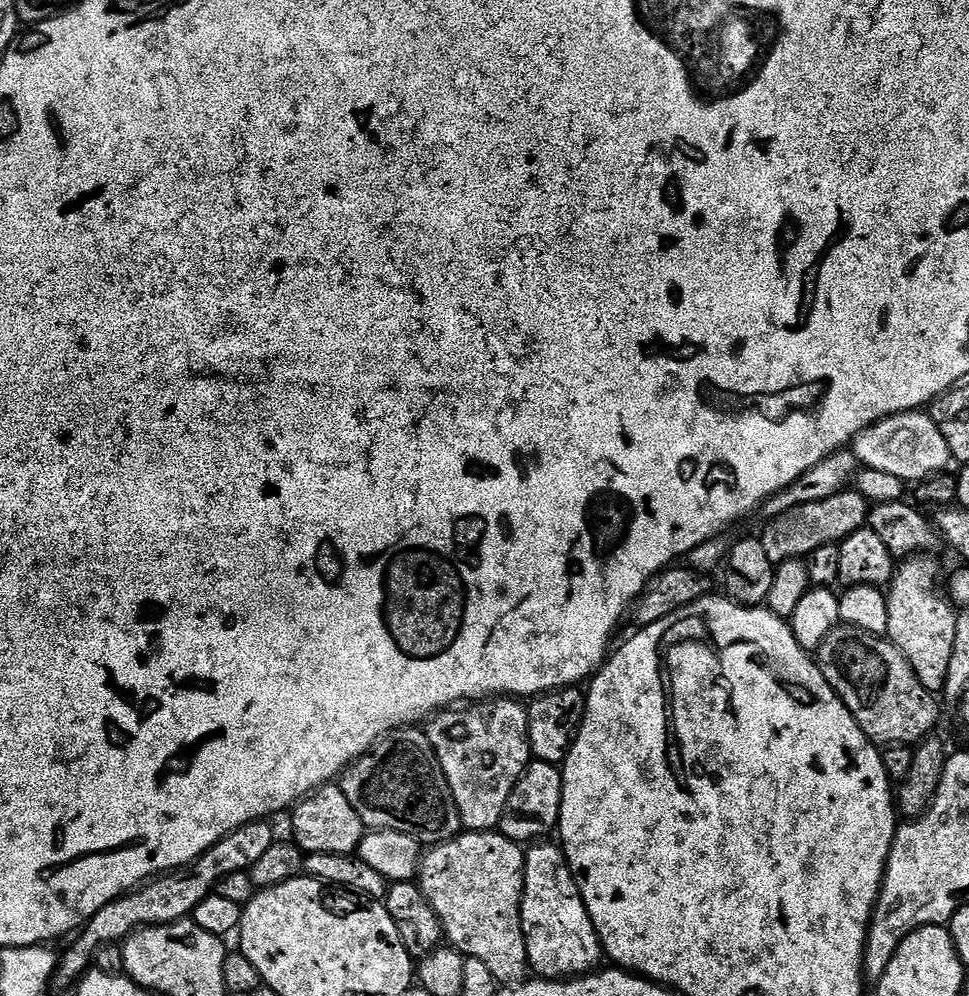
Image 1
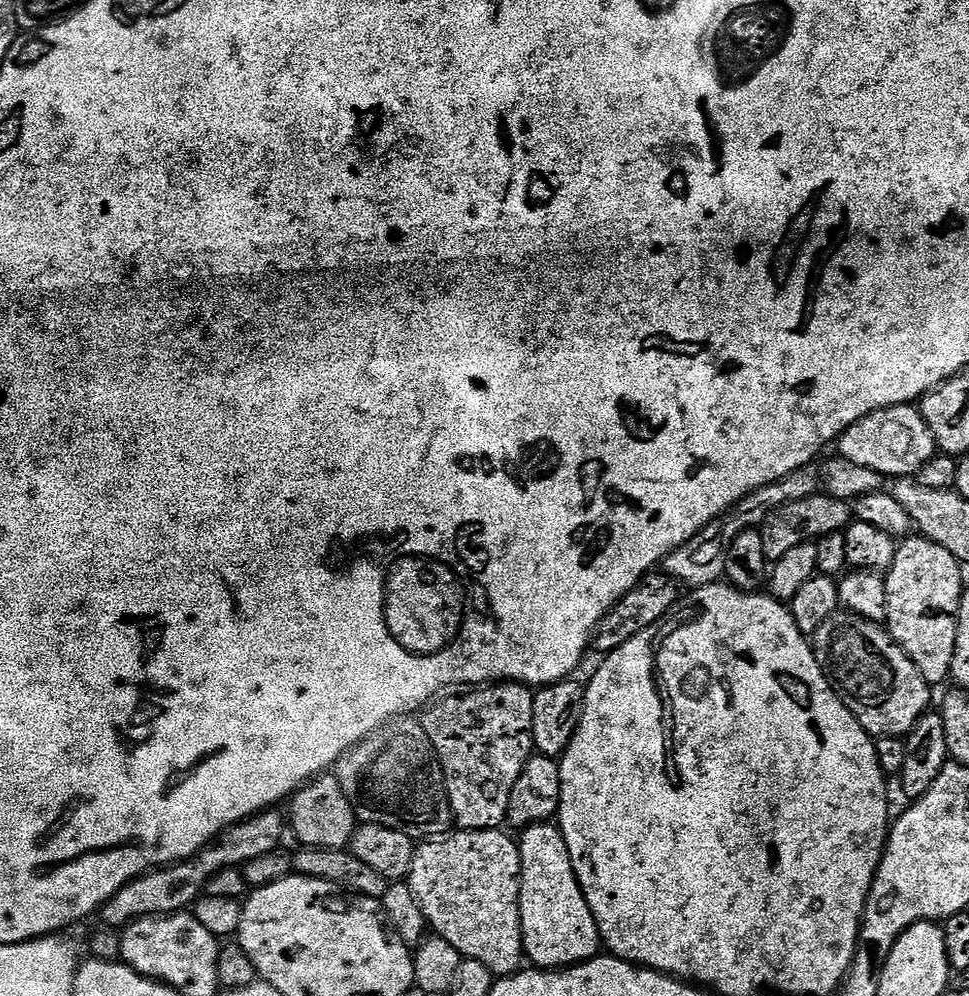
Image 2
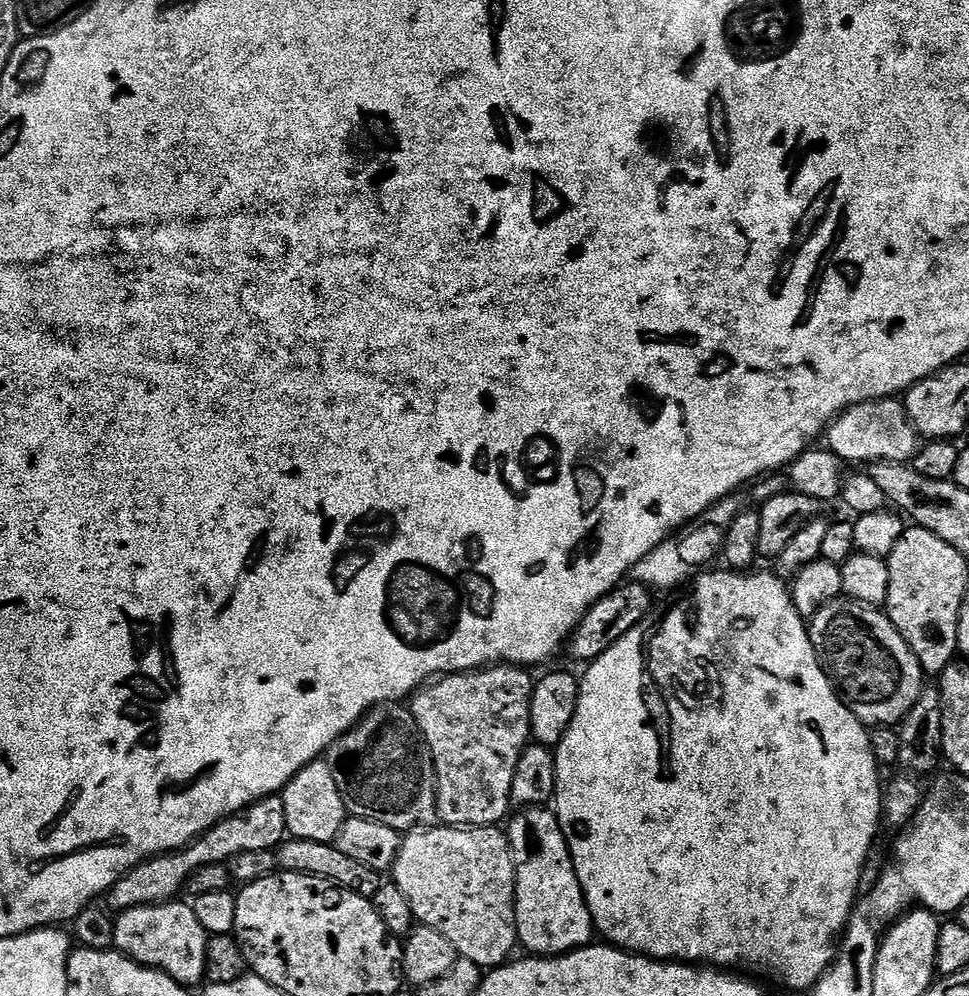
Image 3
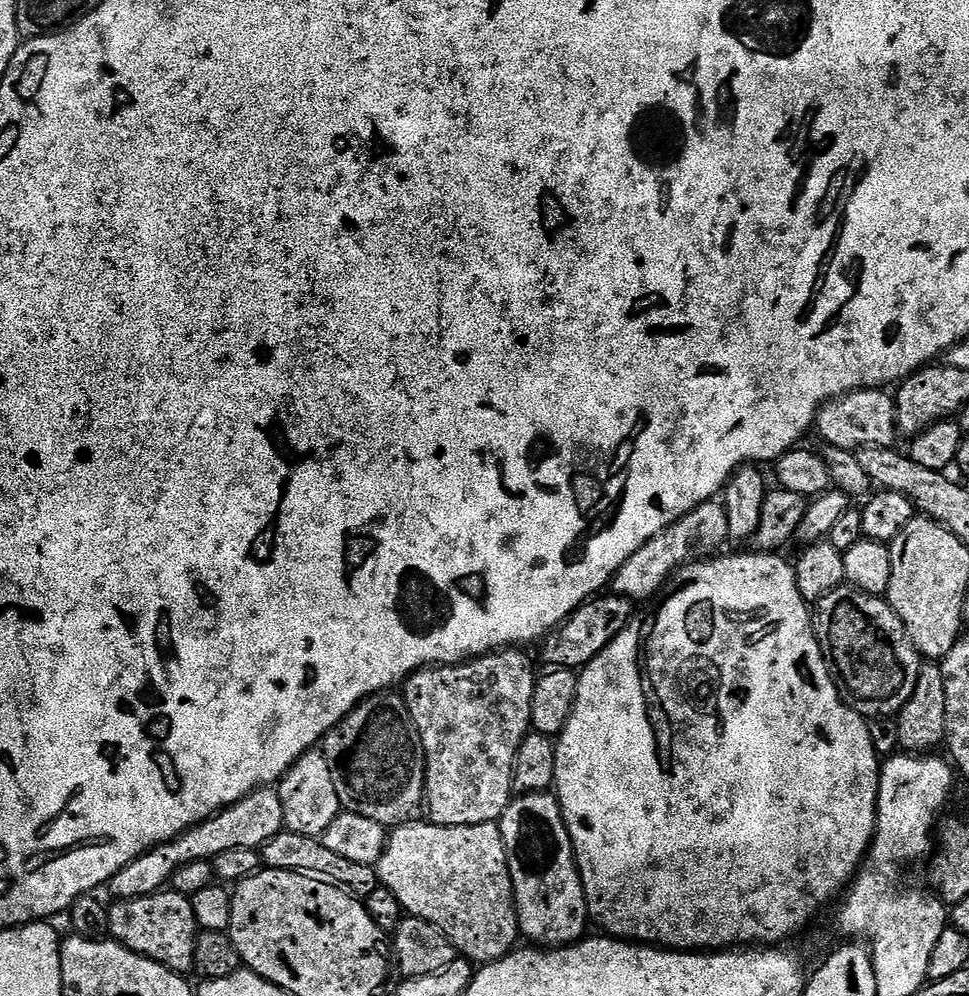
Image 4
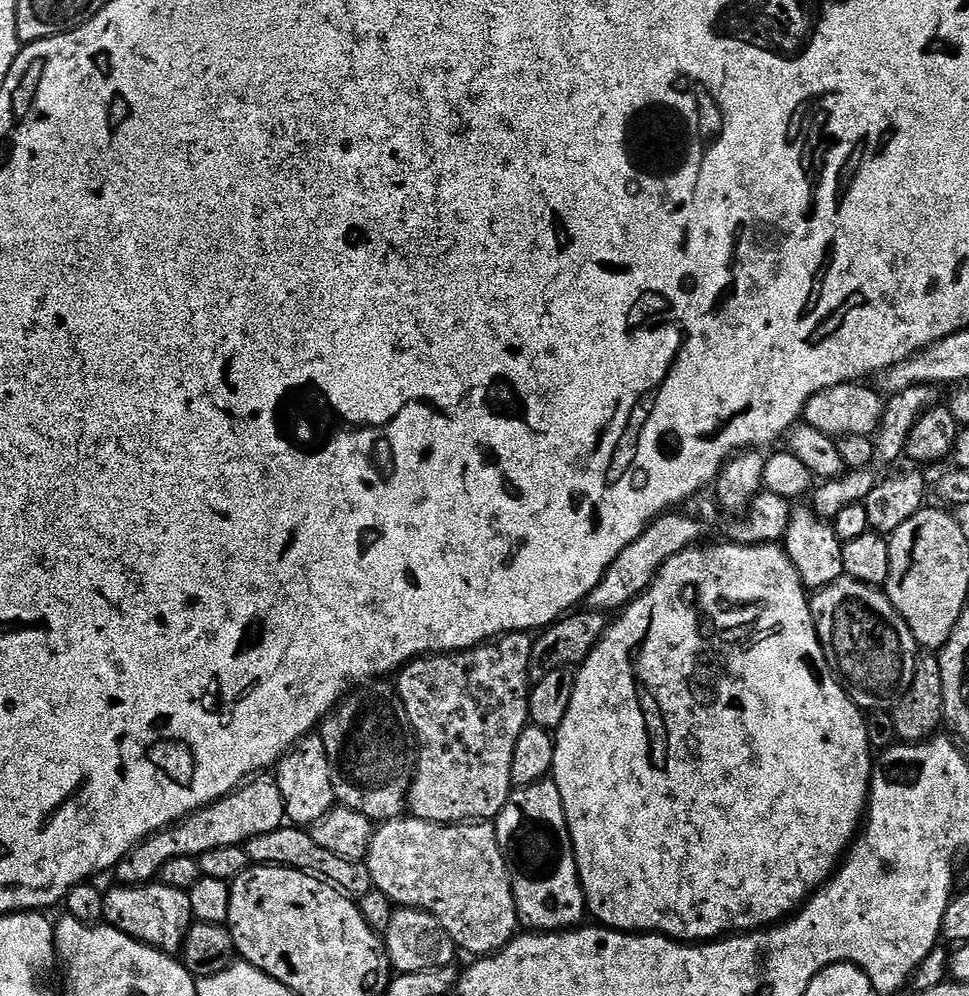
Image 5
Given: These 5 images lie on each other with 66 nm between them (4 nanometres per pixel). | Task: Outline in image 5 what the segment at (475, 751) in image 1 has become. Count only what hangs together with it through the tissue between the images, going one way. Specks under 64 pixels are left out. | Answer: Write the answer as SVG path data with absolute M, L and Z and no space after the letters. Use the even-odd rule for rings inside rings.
M506 632L503 636L497 636L474 648L467 648L461 652L441 652L417 656L409 664L399 669L394 683L396 691L399 692L402 702L406 706L406 714L412 723L412 731L416 734L418 755L416 758L416 776L412 779L412 789L408 792L408 808L411 815L417 820L428 820L432 824L462 824L465 822L492 822L500 815L506 806L508 797L514 789L510 778L510 762L514 762L514 746L518 742L518 734L528 727L528 693L530 681L528 671L530 670L530 650L532 649L533 637L526 632Z

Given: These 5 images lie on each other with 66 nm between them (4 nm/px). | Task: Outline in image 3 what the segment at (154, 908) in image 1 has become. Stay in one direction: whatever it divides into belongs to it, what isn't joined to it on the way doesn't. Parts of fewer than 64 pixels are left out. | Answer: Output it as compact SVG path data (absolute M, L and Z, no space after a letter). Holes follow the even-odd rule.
M277 794L255 800L249 808L243 808L241 812L226 817L186 847L179 848L176 852L166 852L162 856L153 856L151 860L143 860L137 868L131 868L125 876L118 878L118 882L114 882L114 886L108 888L107 907L113 913L119 914L134 906L175 901L179 897L176 895L185 891L194 870L211 864L223 864L246 850L279 849L287 836L283 795Z

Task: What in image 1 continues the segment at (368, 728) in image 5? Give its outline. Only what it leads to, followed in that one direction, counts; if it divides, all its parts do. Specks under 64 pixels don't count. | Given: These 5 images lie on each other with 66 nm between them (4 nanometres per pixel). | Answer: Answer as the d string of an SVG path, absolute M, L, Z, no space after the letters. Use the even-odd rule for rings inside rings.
M405 726L384 733L364 755L344 769L338 783L350 806L358 810L358 818L362 818L365 829L398 830L410 834L424 846L452 840L462 831L458 806L454 794L450 794L450 782L446 782L446 774L442 774L438 754L434 754L434 746L430 746L430 738L423 727Z

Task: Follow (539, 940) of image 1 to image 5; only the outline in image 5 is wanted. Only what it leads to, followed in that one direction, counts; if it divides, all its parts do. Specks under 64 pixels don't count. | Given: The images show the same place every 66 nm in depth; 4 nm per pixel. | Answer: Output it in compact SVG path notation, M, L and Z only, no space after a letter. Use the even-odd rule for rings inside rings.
M545 778L515 789L496 817L494 827L508 863L508 873L512 875L519 923L533 933L563 932L583 925L586 920L584 891L556 781Z

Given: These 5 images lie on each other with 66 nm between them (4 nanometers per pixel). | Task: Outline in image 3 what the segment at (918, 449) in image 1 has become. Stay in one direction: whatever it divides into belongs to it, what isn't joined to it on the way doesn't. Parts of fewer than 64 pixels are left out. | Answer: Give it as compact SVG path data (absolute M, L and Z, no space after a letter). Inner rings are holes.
M889 398L887 400L871 400L870 402L866 402L865 404L855 404L852 408L847 408L845 412L840 413L839 416L836 417L835 420L832 421L831 424L828 425L826 429L826 441L828 440L827 447L831 449L831 451L835 452L837 456L840 457L841 461L848 462L848 460L853 460L854 463L860 464L863 460L868 460L867 462L875 462L878 460L889 460L890 462L898 462L899 464L907 464L909 461L915 457L918 449L921 447L922 440L918 435L916 428L910 422L910 418L908 417L908 412L905 410L903 403L899 399Z

